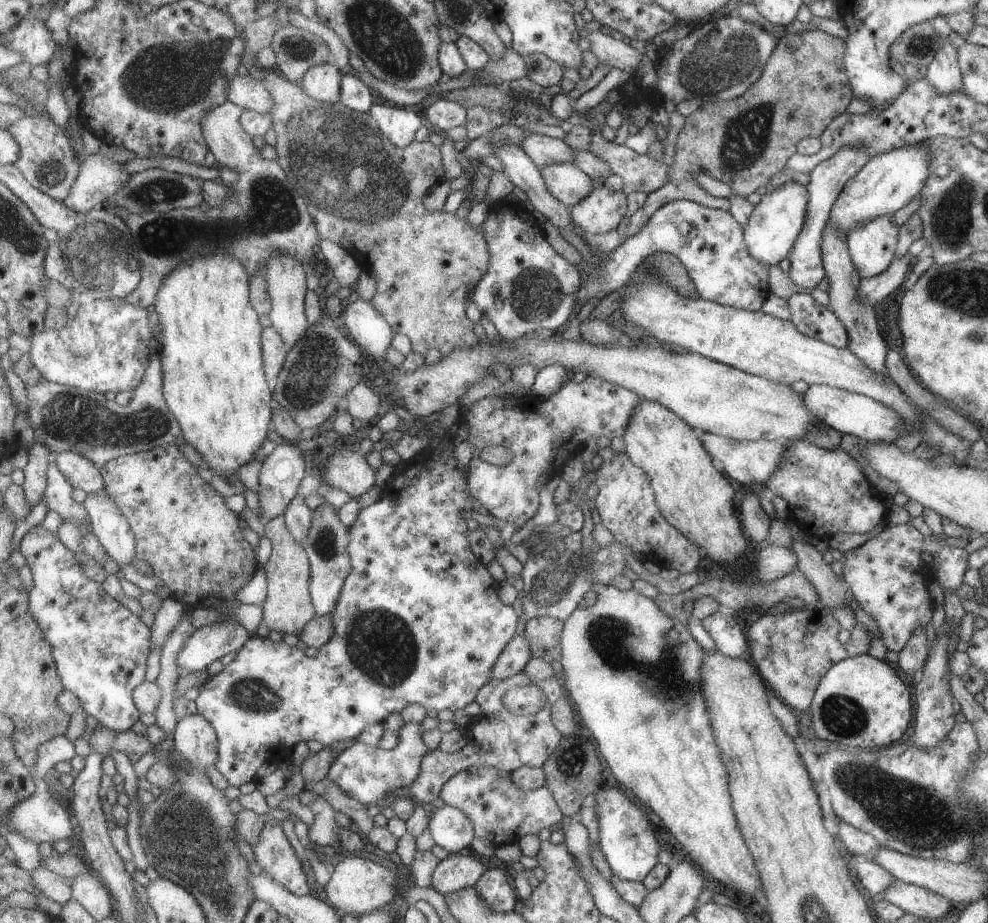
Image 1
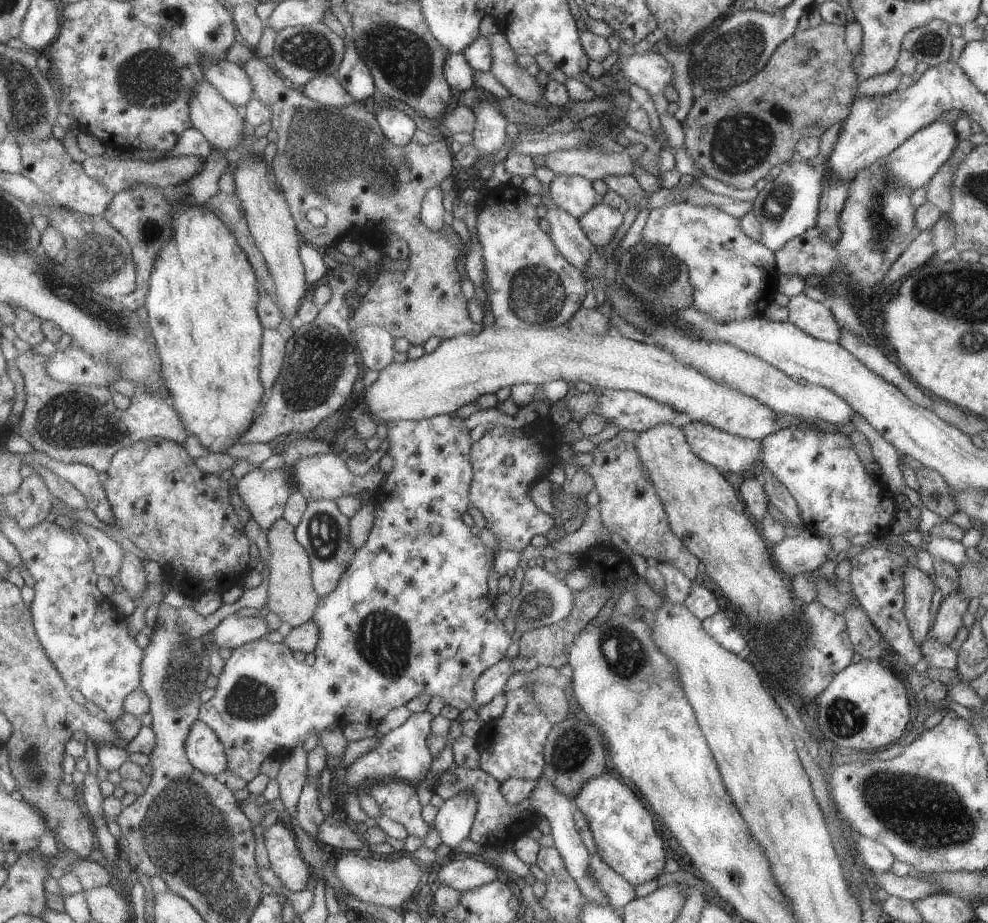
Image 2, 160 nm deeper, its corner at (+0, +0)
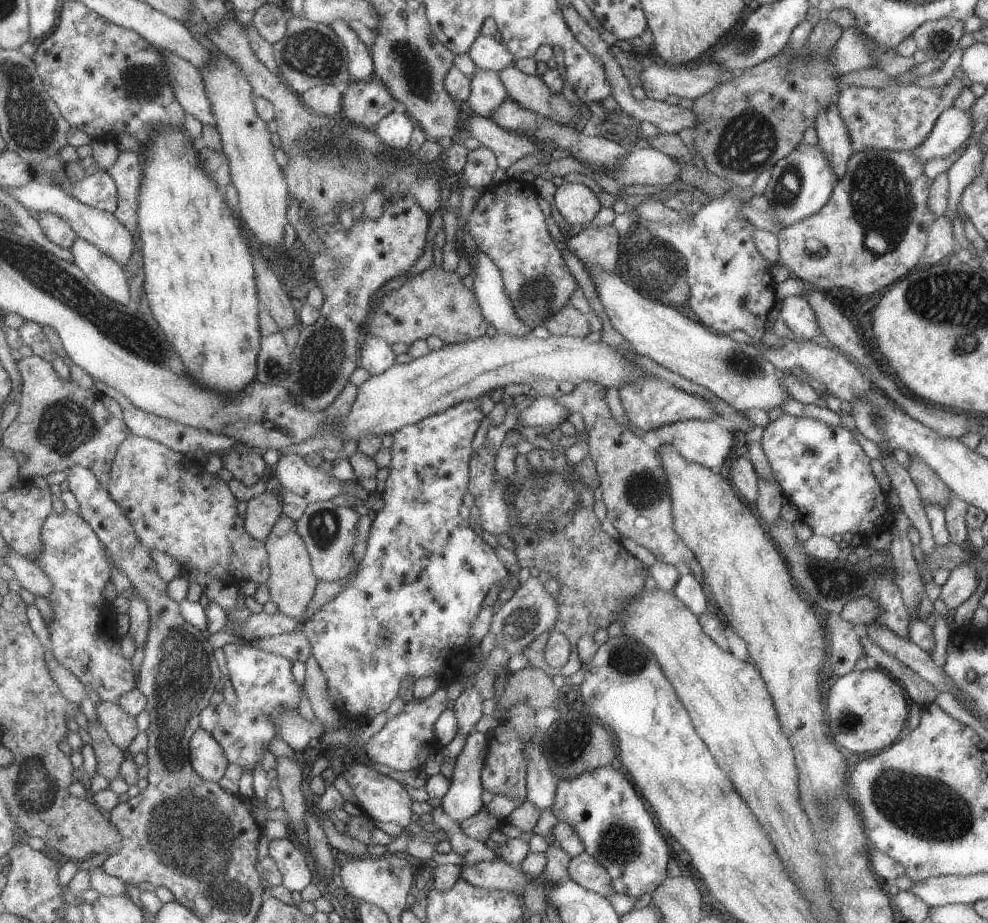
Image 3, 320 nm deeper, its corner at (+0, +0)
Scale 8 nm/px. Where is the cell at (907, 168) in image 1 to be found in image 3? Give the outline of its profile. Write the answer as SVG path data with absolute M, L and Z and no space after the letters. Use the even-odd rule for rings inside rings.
M952 104L941 112L925 140L910 153L921 159L923 164L933 157L945 158L967 142L971 124L970 108L961 110Z

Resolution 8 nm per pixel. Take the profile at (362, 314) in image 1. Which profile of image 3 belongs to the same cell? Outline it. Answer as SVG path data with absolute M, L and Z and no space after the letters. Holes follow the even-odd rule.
M366 336L361 347L361 366L371 376L383 374L395 365L395 351L391 348L388 340Z

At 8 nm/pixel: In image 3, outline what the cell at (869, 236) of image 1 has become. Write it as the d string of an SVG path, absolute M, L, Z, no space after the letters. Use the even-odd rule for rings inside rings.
M855 151L848 156L845 174L836 180L827 202L816 213L783 227L776 234L778 263L796 279L819 291L843 286L869 296L917 268L930 226L936 219L926 201L929 189L924 164L910 151Z

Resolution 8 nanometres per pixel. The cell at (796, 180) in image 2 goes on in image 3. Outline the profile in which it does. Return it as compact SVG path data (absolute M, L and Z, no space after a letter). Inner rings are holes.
M799 143L787 156L778 160L771 168L771 177L767 182L763 196L769 201L774 219L784 227L792 225L806 216L816 213L827 202L831 189L836 182L835 173L824 157L819 143L807 145Z

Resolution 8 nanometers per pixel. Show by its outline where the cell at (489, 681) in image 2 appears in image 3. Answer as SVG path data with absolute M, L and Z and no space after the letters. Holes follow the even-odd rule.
M477 688L464 690L460 696L452 702L455 704L453 709L458 716L458 733L466 738L475 732L477 722L483 718L484 702Z

